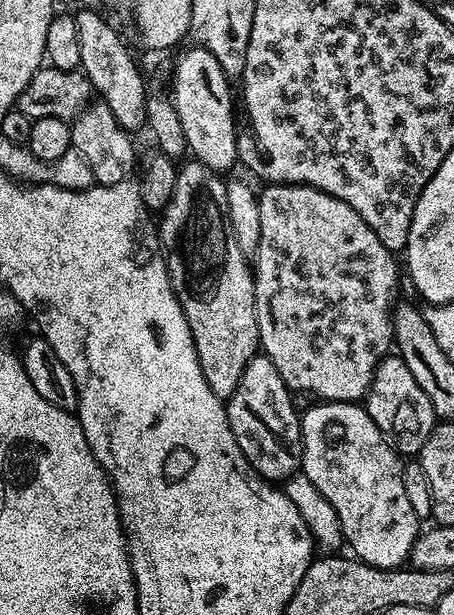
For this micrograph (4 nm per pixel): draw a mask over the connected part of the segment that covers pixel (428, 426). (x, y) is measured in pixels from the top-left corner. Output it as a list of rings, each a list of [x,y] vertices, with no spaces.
[[[387,355],[375,367],[374,378],[364,398],[364,407],[376,427],[380,427],[382,434],[390,438],[394,448],[402,455],[421,454],[436,424],[432,399],[424,395],[412,371],[408,371],[408,363],[404,363],[404,359],[397,355]]]

